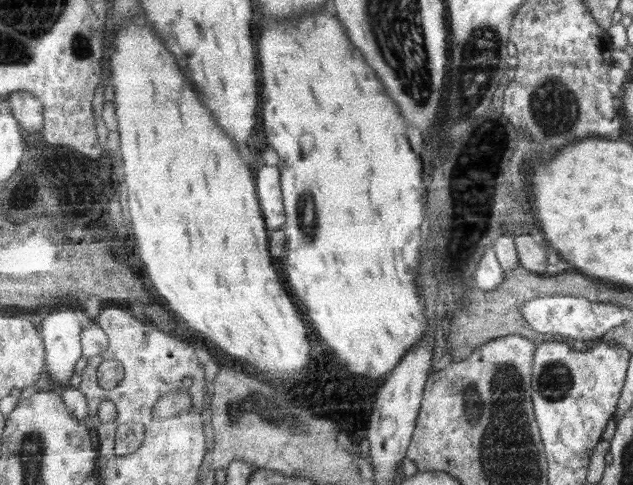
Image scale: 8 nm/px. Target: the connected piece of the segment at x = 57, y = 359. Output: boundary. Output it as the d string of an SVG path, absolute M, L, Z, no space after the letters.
M68 305L68 307L54 307L50 309L48 315L43 315L41 323L41 334L45 341L47 373L56 383L68 383L70 377L74 375L74 367L78 359L82 359L82 325L76 317L76 311L80 310L78 305Z

